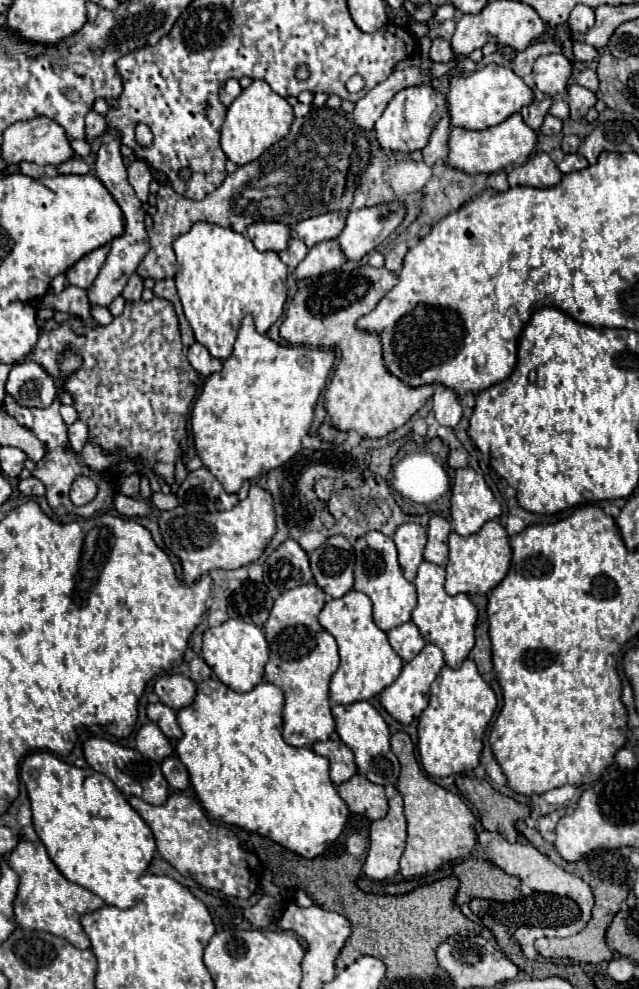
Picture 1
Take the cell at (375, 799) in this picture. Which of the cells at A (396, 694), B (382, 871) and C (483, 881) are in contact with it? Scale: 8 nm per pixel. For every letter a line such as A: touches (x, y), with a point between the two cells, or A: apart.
A: apart
B: touches (388, 806)
C: apart

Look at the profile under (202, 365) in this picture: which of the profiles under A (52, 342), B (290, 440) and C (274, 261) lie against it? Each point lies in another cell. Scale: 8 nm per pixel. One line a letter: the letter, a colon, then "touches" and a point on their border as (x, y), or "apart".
A: touches (190, 363)
B: touches (217, 371)
C: touches (208, 351)

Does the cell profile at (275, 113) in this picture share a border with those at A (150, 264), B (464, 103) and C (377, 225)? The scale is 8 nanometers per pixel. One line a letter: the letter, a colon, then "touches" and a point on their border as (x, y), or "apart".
A: touches (270, 146)
B: apart
C: apart

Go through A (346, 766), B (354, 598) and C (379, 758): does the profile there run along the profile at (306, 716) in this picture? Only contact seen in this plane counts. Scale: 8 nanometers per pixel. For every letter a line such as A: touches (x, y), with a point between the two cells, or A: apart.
A: touches (321, 740)
B: touches (337, 648)
C: touches (333, 718)

